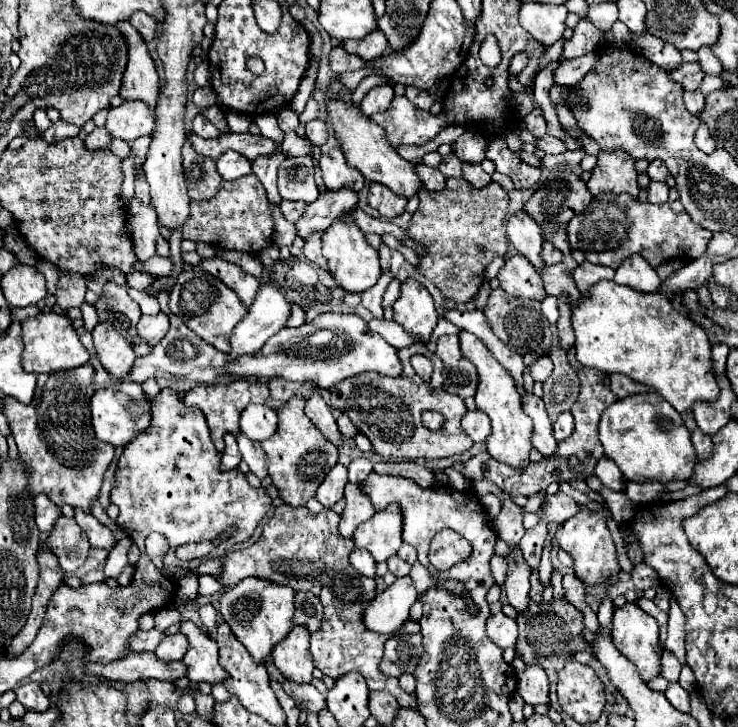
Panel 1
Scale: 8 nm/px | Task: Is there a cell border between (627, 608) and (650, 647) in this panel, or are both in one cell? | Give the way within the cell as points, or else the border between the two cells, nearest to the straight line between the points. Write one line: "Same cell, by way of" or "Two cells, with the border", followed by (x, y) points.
Same cell, by way of (634, 616), (648, 648)

